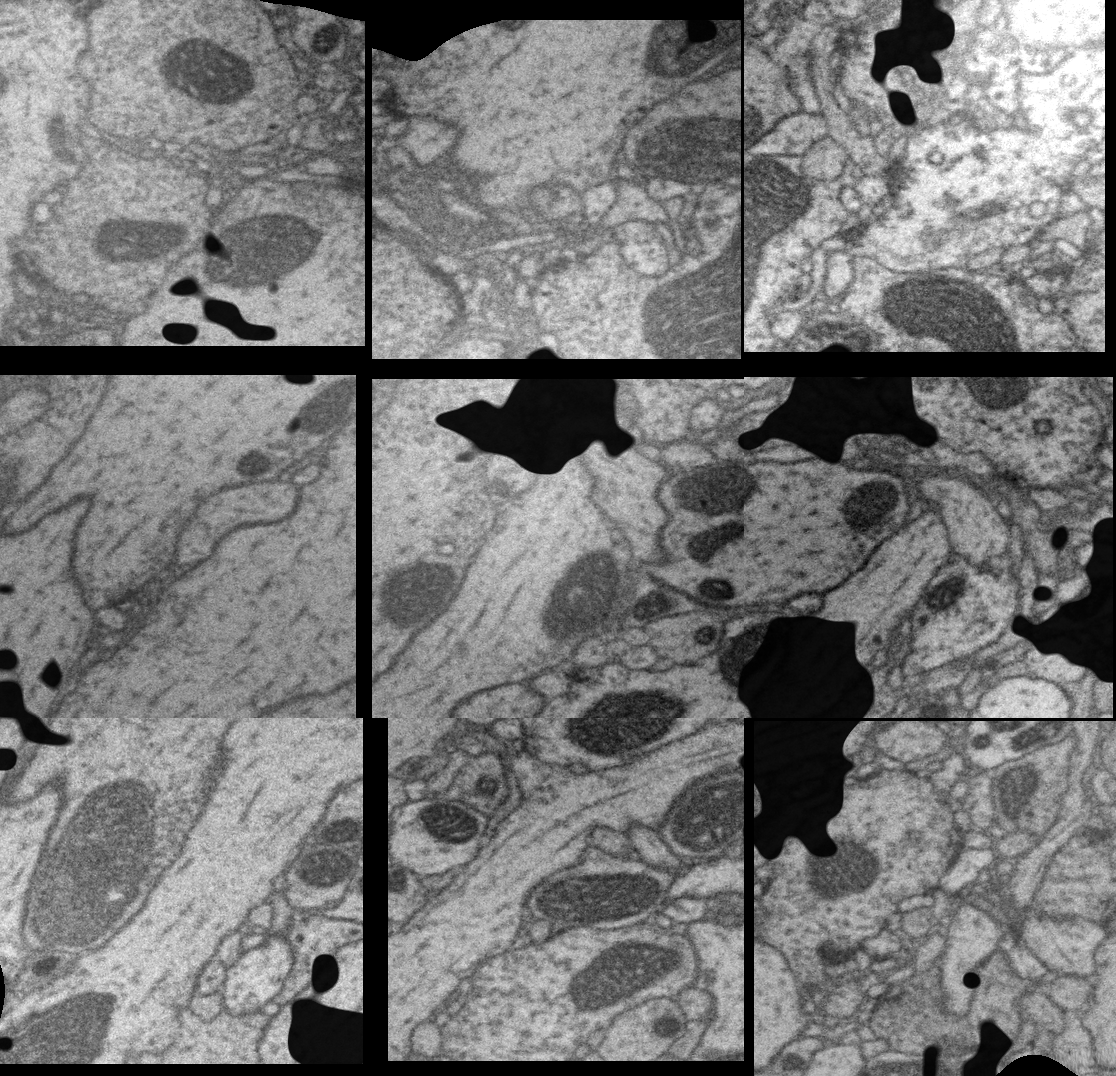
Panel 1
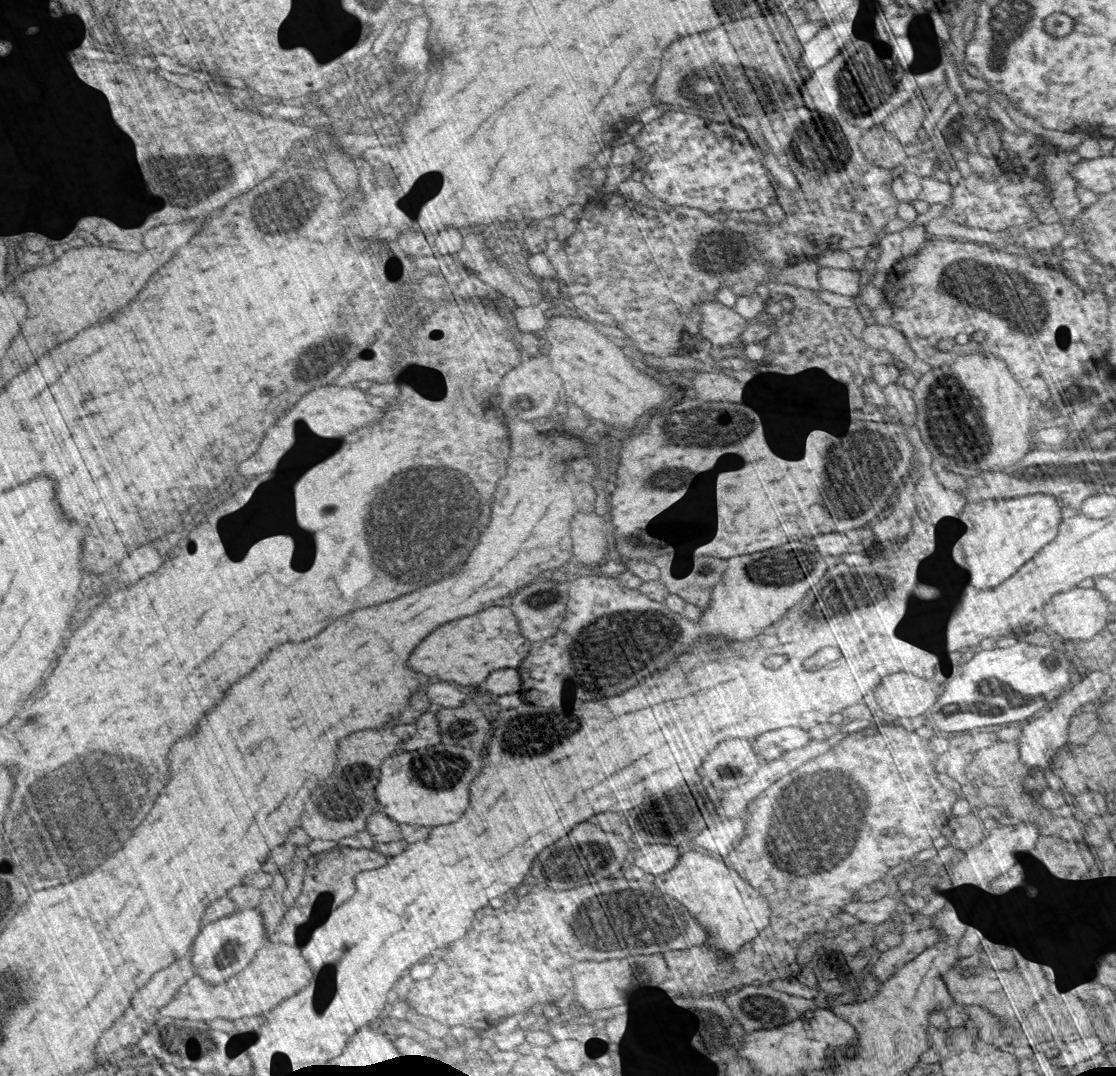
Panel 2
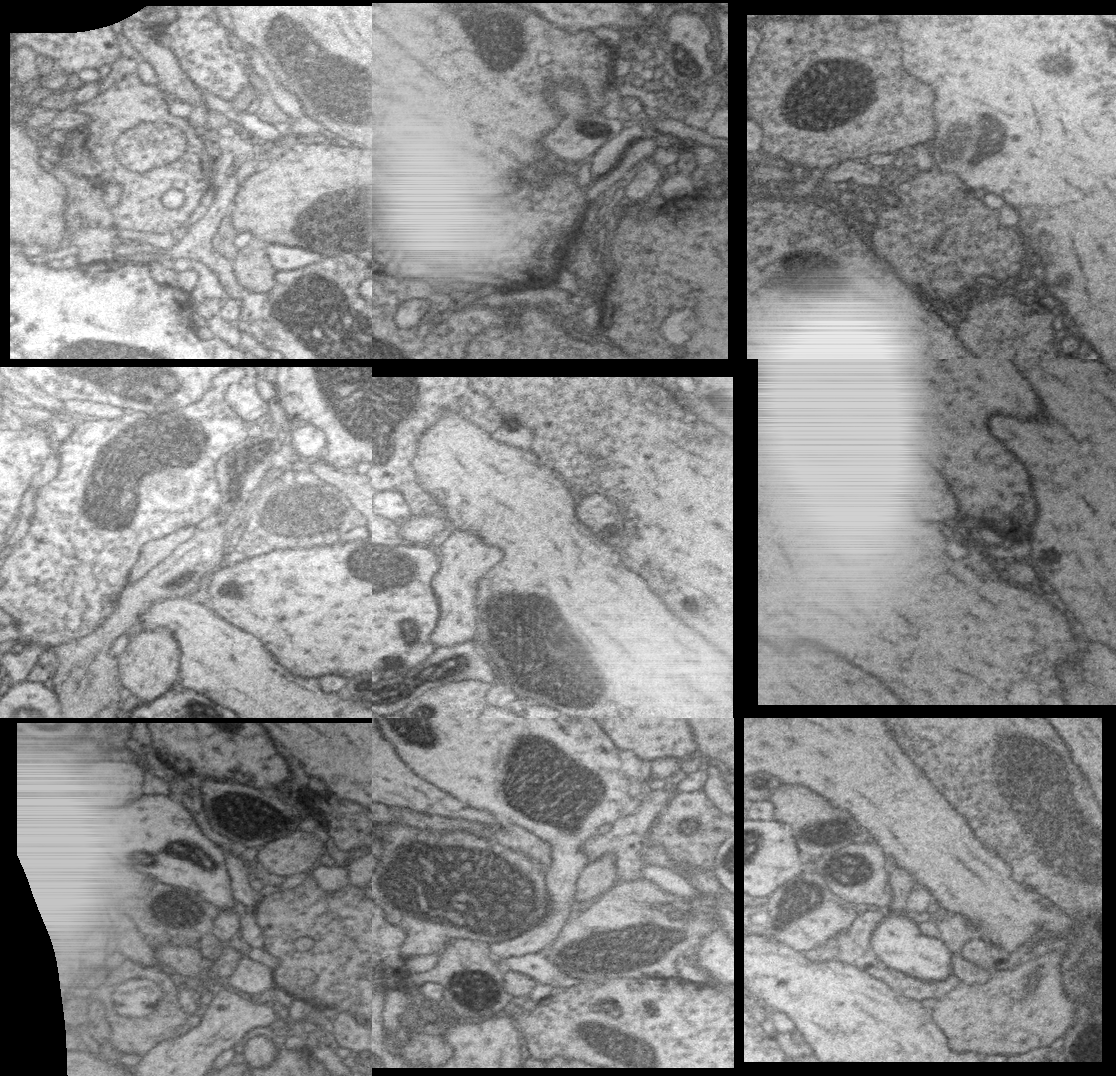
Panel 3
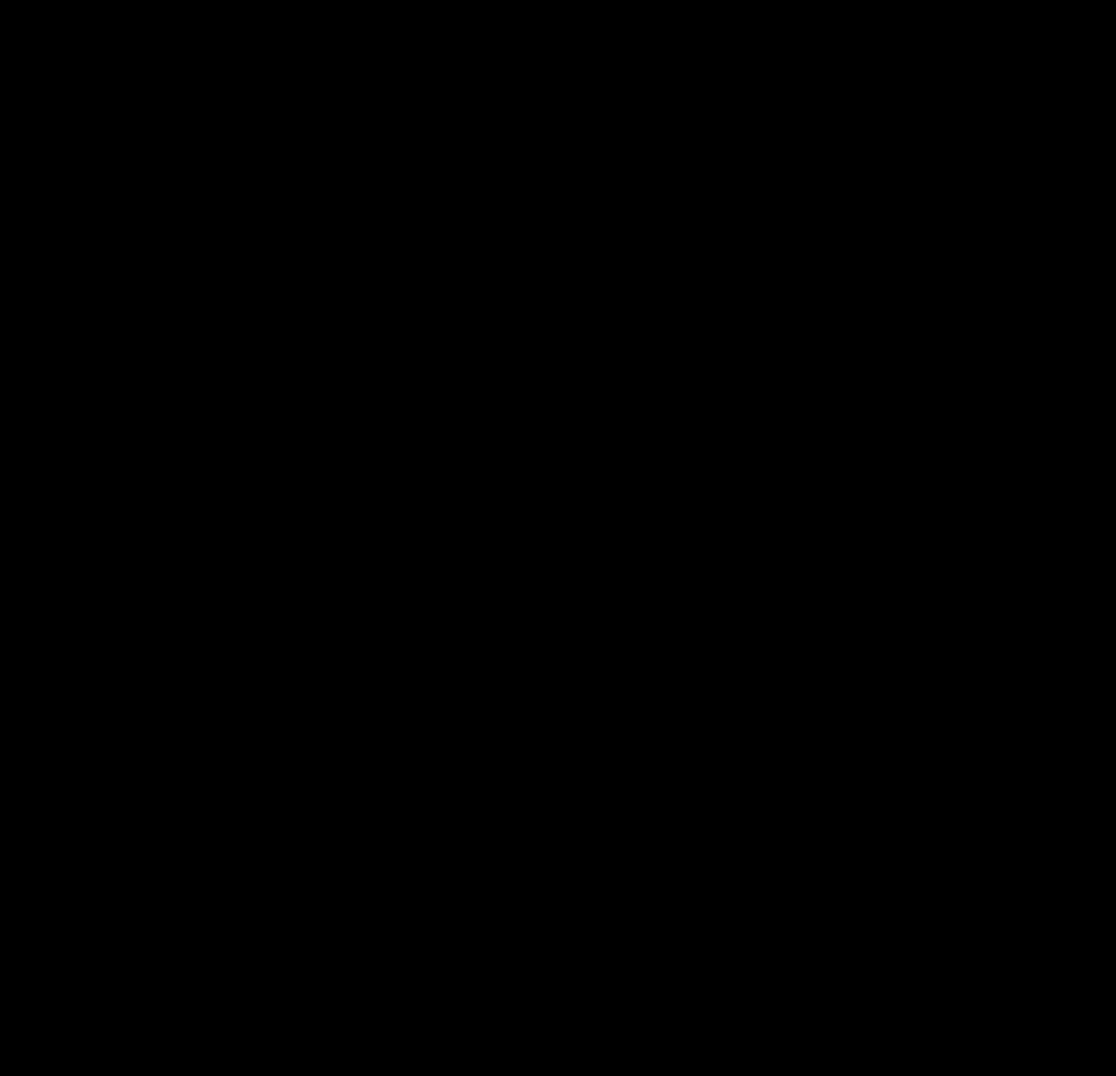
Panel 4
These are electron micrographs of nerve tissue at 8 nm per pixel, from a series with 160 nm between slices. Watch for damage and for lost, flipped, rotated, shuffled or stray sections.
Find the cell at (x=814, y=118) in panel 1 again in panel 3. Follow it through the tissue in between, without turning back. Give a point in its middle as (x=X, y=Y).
(x=284, y=258)

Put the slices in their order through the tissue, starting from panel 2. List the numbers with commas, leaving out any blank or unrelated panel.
2, 1, 3

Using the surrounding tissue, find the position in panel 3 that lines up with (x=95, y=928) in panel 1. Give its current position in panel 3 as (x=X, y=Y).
(x=1078, y=889)

